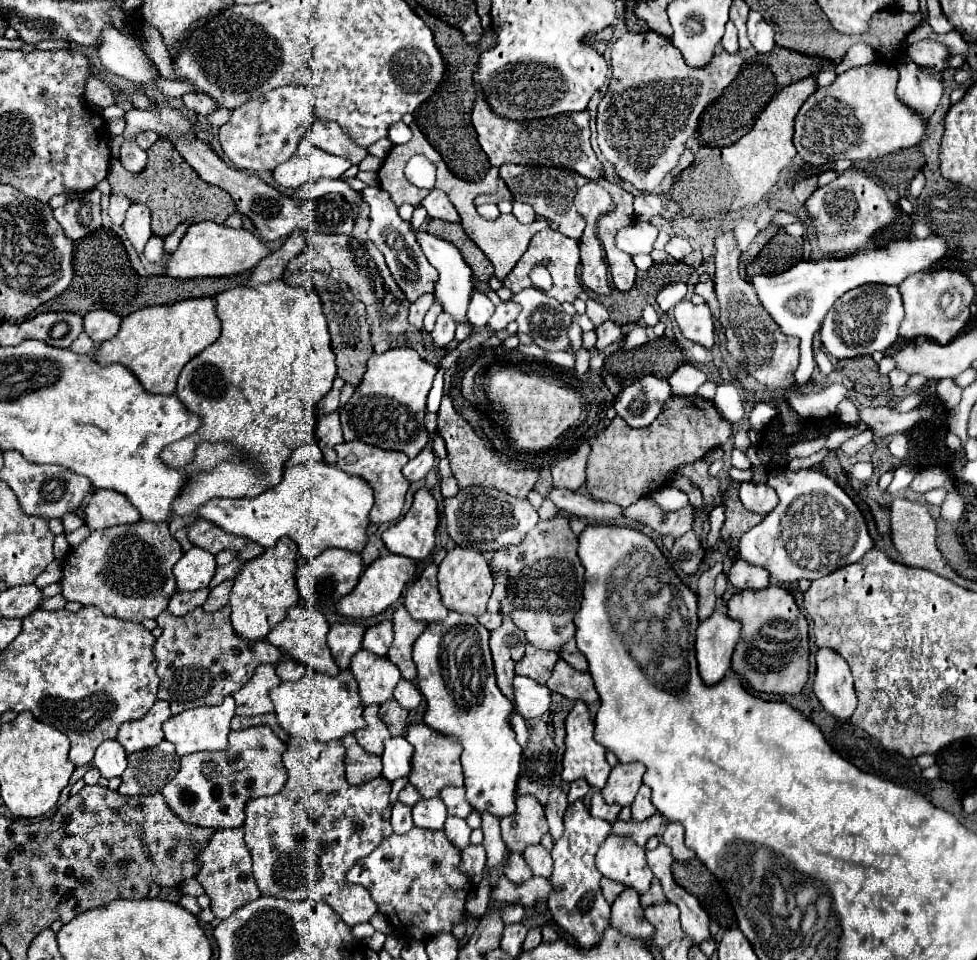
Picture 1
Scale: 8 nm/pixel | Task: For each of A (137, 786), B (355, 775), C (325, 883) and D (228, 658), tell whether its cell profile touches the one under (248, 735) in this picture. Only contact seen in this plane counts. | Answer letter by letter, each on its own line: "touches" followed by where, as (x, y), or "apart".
A: touches (173, 776)
B: apart
C: touches (273, 794)
D: apart

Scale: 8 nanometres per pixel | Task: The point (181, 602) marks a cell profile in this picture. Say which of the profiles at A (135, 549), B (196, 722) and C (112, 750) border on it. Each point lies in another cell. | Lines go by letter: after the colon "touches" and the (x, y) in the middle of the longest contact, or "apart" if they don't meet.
A: touches (170, 599)
B: apart
C: apart

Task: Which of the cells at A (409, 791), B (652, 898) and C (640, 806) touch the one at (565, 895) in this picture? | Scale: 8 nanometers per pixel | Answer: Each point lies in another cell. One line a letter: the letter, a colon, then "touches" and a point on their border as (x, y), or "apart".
A: apart
B: apart
C: apart

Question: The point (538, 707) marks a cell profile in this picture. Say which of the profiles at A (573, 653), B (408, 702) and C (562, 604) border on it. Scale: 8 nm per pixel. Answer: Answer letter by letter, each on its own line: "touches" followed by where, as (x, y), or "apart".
A: apart
B: apart
C: apart

